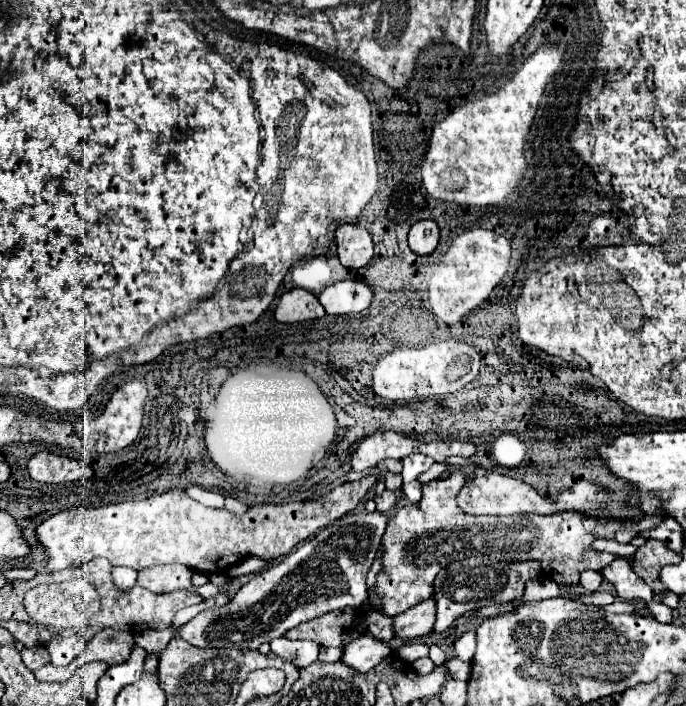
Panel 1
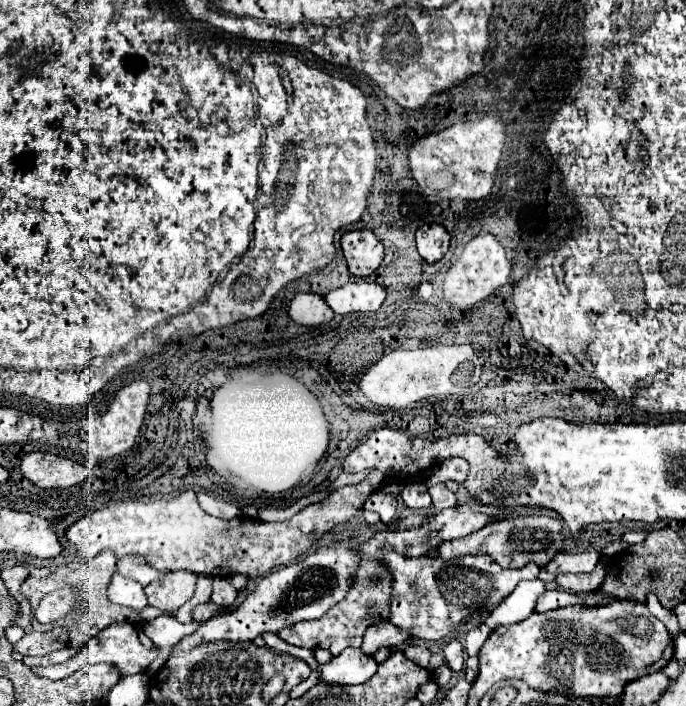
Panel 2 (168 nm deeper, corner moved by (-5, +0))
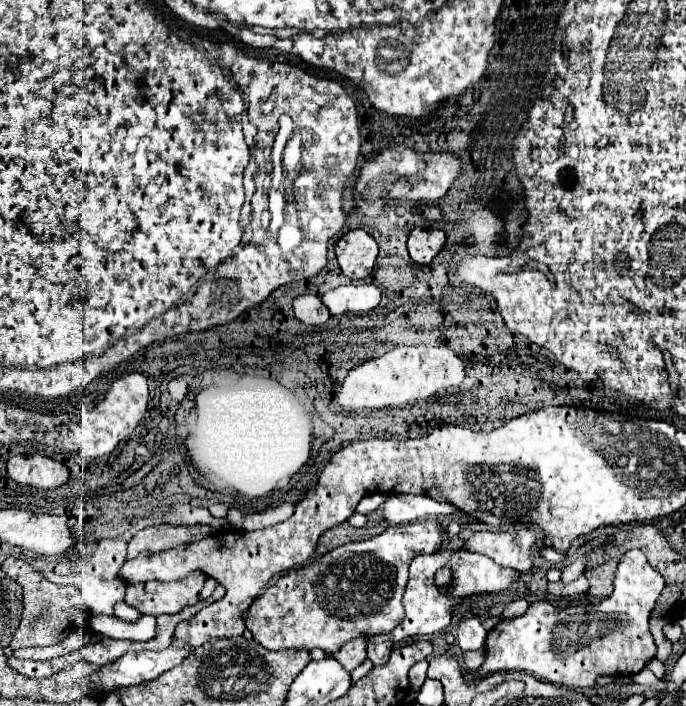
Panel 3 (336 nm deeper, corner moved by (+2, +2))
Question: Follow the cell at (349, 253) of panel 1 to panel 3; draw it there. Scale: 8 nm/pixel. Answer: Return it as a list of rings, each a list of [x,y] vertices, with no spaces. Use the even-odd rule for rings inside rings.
[[[350,230],[336,242],[334,250],[342,272],[350,280],[362,280],[372,274],[378,256],[378,244],[366,230]]]

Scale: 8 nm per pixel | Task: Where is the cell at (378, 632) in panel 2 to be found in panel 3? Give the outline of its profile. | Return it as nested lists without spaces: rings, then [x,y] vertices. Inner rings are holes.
[[[368,636],[364,638],[354,638],[352,642],[346,642],[334,656],[336,660],[342,662],[346,670],[354,670],[366,660],[366,646],[368,646]]]

